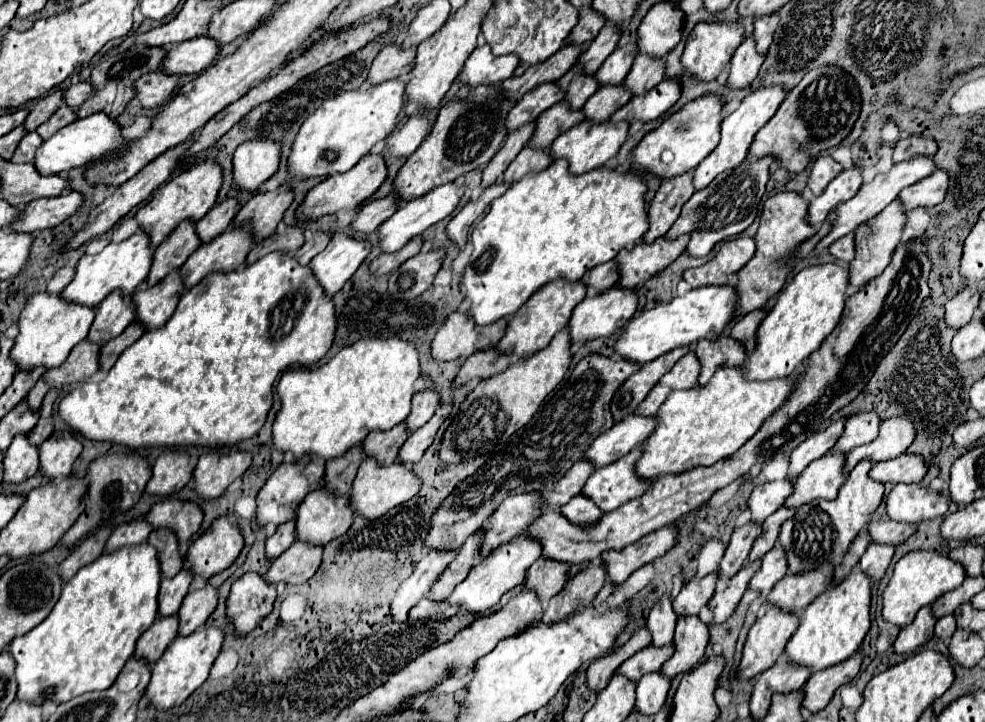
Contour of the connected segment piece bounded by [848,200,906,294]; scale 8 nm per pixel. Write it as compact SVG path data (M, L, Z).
M894 200L878 216L874 216L872 220L868 220L866 224L862 224L856 230L856 258L848 266L848 274L850 274L848 294L854 292L854 290L864 288L864 284L868 284L872 278L880 276L880 272L884 272L884 268L890 264L892 252L896 250L896 246L898 246L898 242L902 238L902 226L904 226L904 222L906 222L906 212L902 210L900 202Z

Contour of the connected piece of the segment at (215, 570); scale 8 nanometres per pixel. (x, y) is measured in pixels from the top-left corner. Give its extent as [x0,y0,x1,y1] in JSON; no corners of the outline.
[186,516,244,578]

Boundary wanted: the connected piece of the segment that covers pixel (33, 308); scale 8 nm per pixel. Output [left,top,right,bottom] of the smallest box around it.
[10,292,96,370]

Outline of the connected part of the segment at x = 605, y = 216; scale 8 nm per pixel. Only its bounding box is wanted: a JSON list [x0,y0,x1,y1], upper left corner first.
[462,158,648,326]

